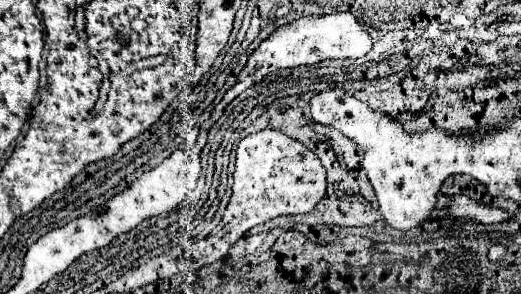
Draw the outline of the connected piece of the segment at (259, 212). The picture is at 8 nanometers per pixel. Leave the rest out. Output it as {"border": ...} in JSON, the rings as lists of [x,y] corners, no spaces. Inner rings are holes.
{"border":[[[259,131],[239,141],[233,195],[221,217],[219,227],[213,229],[205,239],[193,241],[193,271],[207,263],[223,259],[227,251],[255,225],[261,225],[279,215],[309,213],[325,197],[325,167],[303,143],[279,133]]]}

